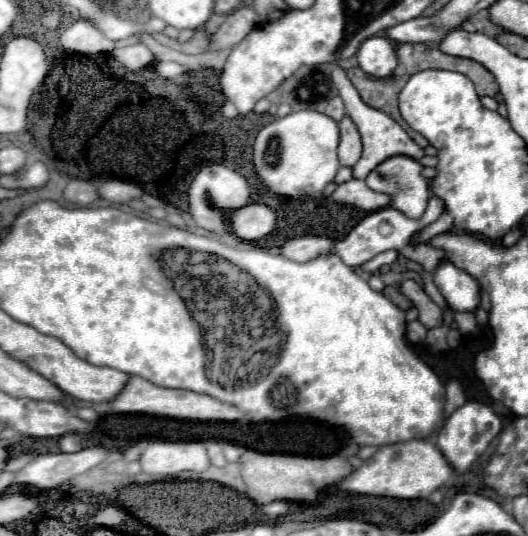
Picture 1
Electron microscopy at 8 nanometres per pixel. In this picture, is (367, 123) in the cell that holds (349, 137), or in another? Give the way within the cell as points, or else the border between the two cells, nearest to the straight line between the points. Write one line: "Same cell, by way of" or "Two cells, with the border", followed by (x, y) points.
Two cells, with the border (345, 114), (351, 117), (352, 121), (356, 124), (363, 143), (363, 153), (360, 160), (352, 168)

